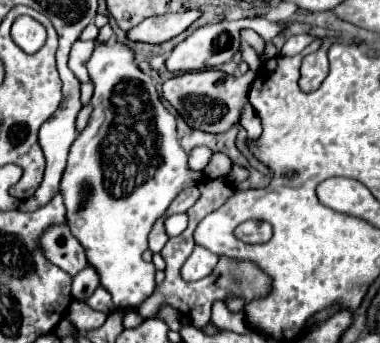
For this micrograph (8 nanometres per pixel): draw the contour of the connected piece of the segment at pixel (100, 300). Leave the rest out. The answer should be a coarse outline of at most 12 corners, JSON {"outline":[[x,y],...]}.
{"outline":[[103,286],[85,300],[93,310],[111,314],[111,294]]}

